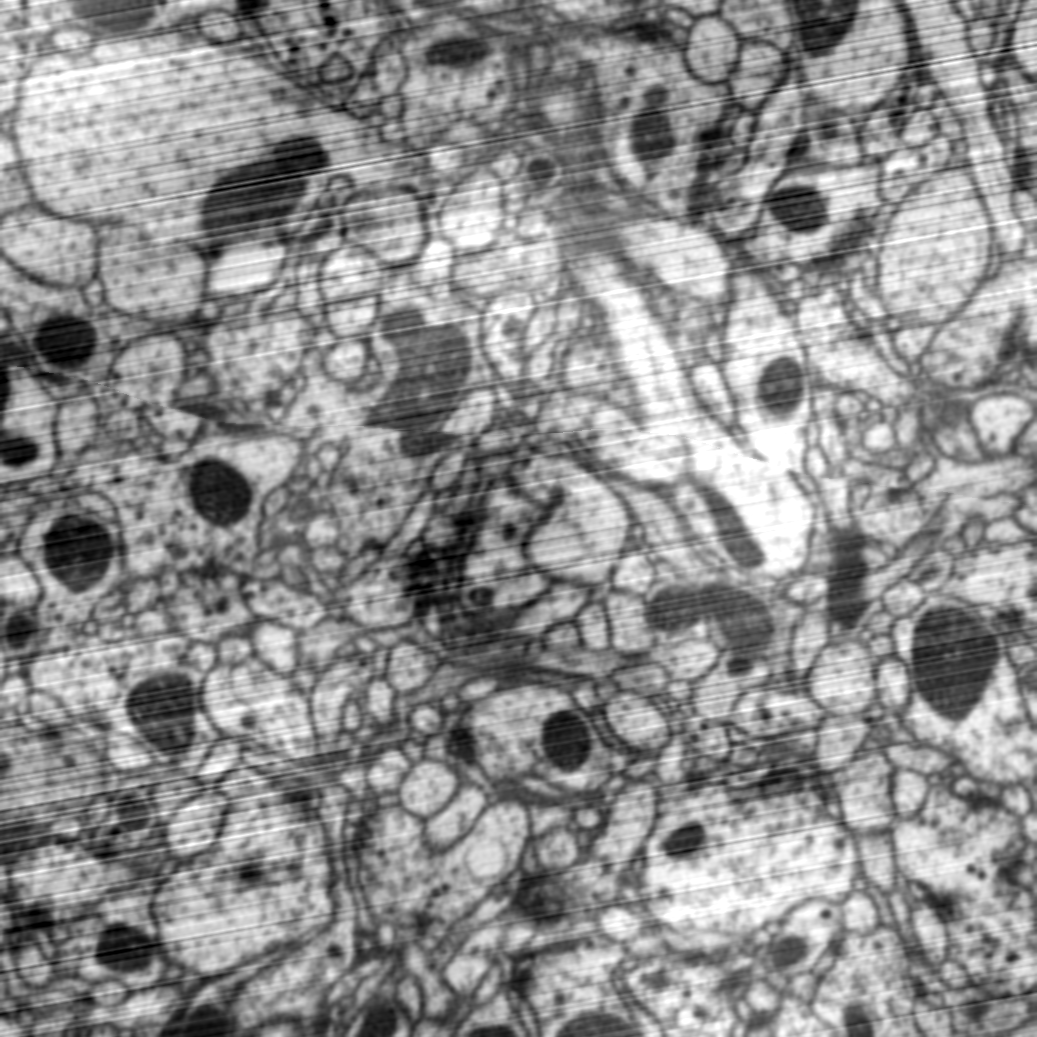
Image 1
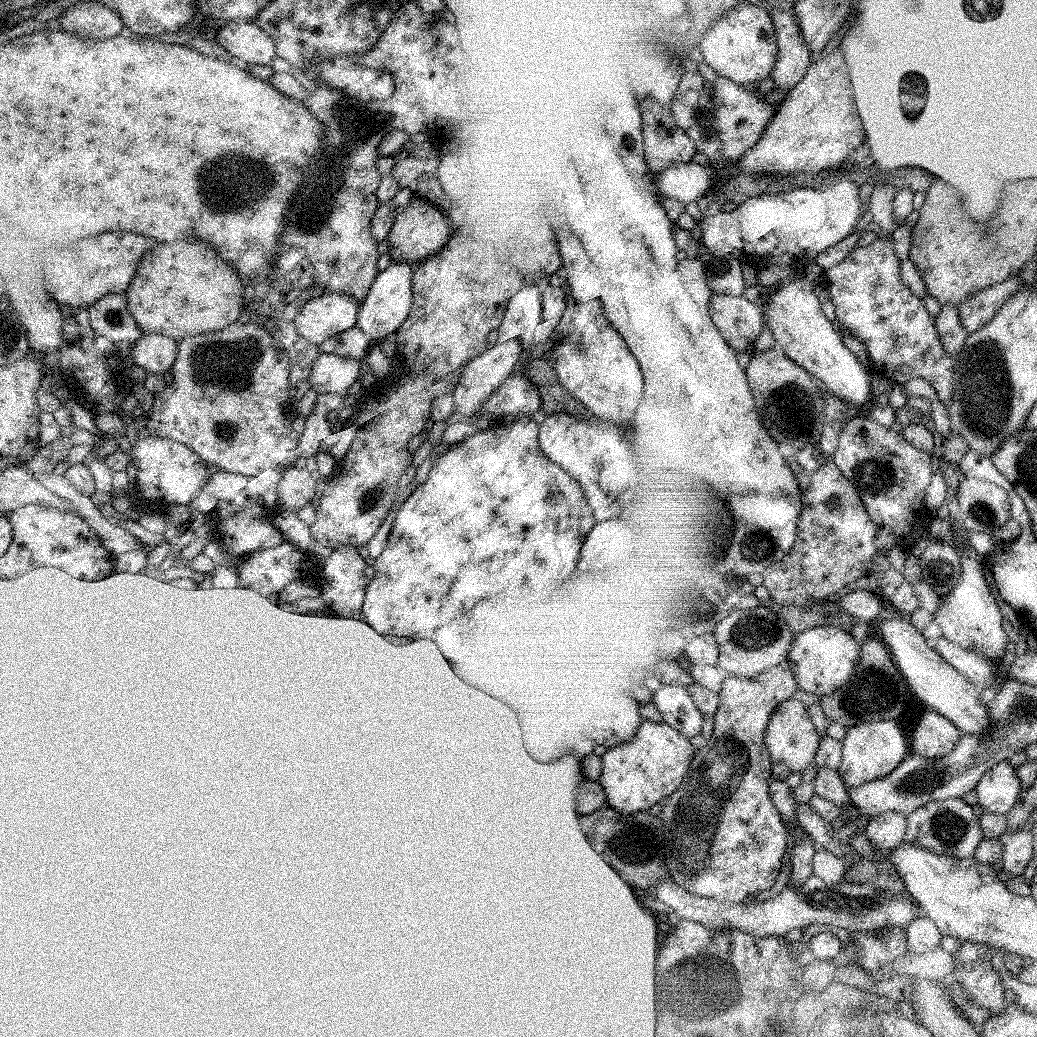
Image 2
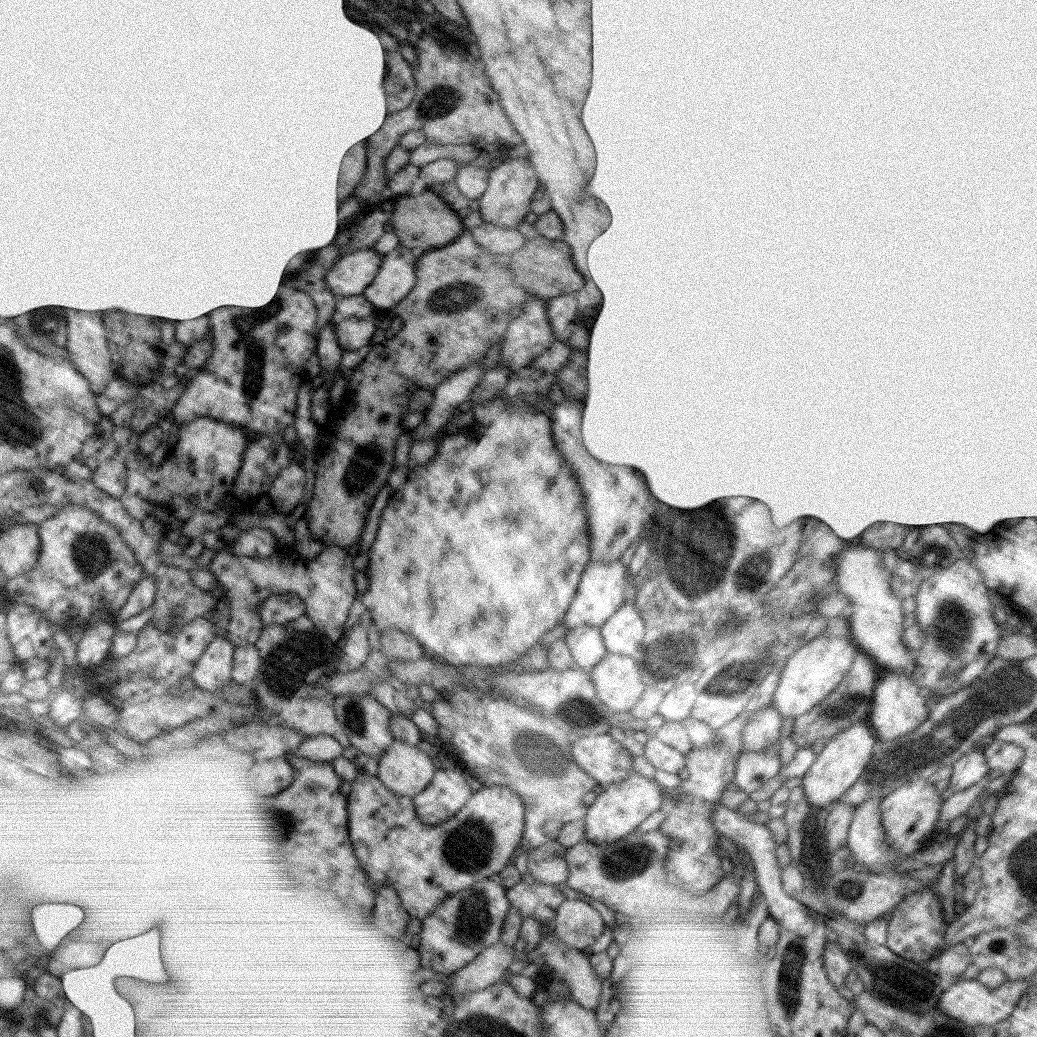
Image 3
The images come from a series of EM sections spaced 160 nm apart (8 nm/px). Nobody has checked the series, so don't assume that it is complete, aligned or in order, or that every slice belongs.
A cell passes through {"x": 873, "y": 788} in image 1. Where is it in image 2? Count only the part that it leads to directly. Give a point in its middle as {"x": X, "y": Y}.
{"x": 870, "y": 752}

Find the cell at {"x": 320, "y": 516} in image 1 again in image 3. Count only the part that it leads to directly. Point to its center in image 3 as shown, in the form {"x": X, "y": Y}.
{"x": 292, "y": 485}

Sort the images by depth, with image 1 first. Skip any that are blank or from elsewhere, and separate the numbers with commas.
1, 3, 2

